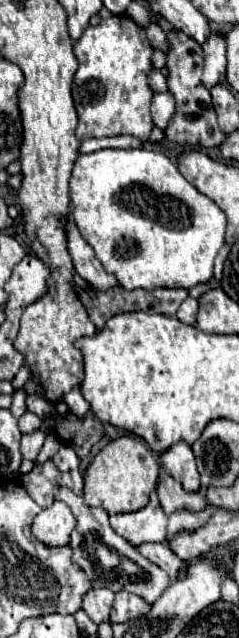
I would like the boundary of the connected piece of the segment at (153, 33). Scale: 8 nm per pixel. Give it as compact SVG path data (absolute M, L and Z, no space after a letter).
M150 22L144 30L146 30L146 36L148 36L148 40L150 40L150 44L152 44L154 48L158 48L158 50L162 50L162 52L168 50L166 32L164 32L156 22Z

